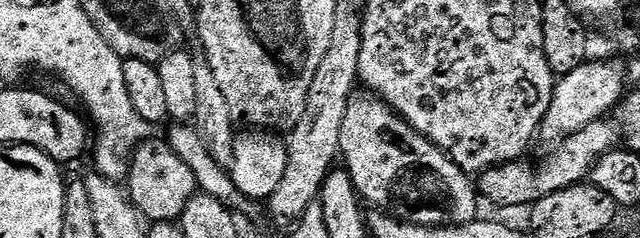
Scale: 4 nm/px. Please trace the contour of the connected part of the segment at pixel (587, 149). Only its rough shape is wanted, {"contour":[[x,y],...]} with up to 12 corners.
{"contour":[[610,119],[568,136],[534,168],[500,164],[477,188],[503,208],[582,184],[620,143]]}

